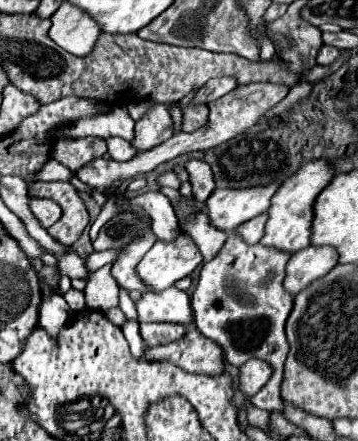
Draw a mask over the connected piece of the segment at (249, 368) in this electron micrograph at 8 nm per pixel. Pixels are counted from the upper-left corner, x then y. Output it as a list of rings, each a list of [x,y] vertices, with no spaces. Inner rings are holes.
[[[249,359],[241,367],[241,389],[247,395],[255,395],[269,381],[271,373],[273,373],[273,367],[269,367],[265,361]]]

